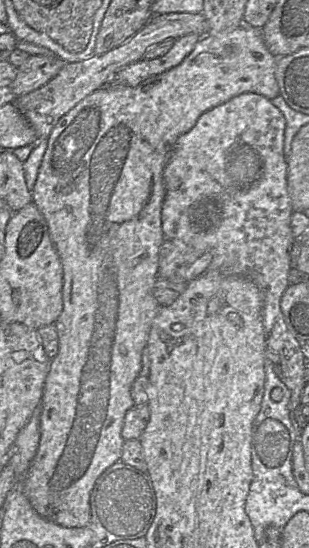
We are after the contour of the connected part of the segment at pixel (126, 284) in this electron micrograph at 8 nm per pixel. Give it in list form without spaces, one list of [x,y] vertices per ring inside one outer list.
[[[240,24],[236,27],[202,36],[192,52],[176,67],[150,77],[136,87],[120,84],[105,85],[82,99],[73,109],[62,116],[47,139],[47,149],[39,168],[32,202],[43,214],[49,227],[50,238],[58,252],[63,267],[63,310],[55,322],[59,339],[59,351],[51,359],[41,397],[40,440],[36,455],[30,463],[21,485],[34,510],[43,518],[63,527],[86,526],[91,518],[90,497],[100,476],[114,463],[121,460],[124,439],[122,428],[126,413],[135,405],[131,396],[132,384],[139,376],[142,352],[147,346],[151,324],[161,309],[154,297],[158,278],[159,252],[165,241],[161,212],[165,197],[164,168],[174,150],[178,138],[191,130],[198,118],[208,110],[219,106],[243,93],[255,93],[268,100],[277,97],[279,86],[275,77],[277,58],[267,49],[262,29]]]

